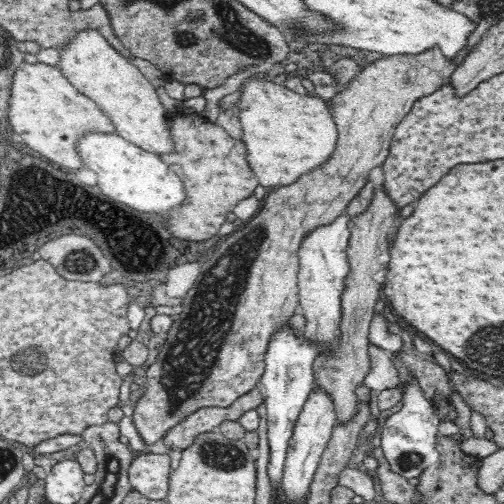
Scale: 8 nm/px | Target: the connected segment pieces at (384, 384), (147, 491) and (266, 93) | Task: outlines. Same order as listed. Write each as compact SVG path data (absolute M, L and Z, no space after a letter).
M369 341L367 351L369 367L363 380L364 385L378 391L401 388L400 373L392 361L391 354L372 341Z
M135 454L128 467L128 480L133 490L150 500L162 501L169 491L169 460L166 454Z
M248 77L240 82L237 115L246 161L264 186L292 184L302 174L324 164L338 140L338 130L327 104L318 95L303 95L264 79Z

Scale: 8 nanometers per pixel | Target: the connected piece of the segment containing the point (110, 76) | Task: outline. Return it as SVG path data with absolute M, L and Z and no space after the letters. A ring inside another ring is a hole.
M82 29L74 33L58 49L59 61L57 66L59 66L64 78L80 94L87 96L97 104L97 107L112 121L113 127L120 137L158 156L172 152L172 137L168 135L168 129L165 125L166 109L160 103L156 91L154 91L155 87L143 77L140 70L131 65L124 58L124 55L110 44L110 41L104 35L100 34L96 29Z

